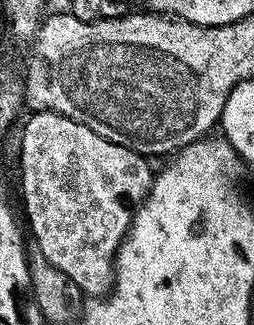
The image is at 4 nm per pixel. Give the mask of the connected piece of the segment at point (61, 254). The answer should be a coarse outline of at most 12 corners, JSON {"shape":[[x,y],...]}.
{"shape":[[31,112],[19,184],[34,247],[110,293],[148,157]]}

